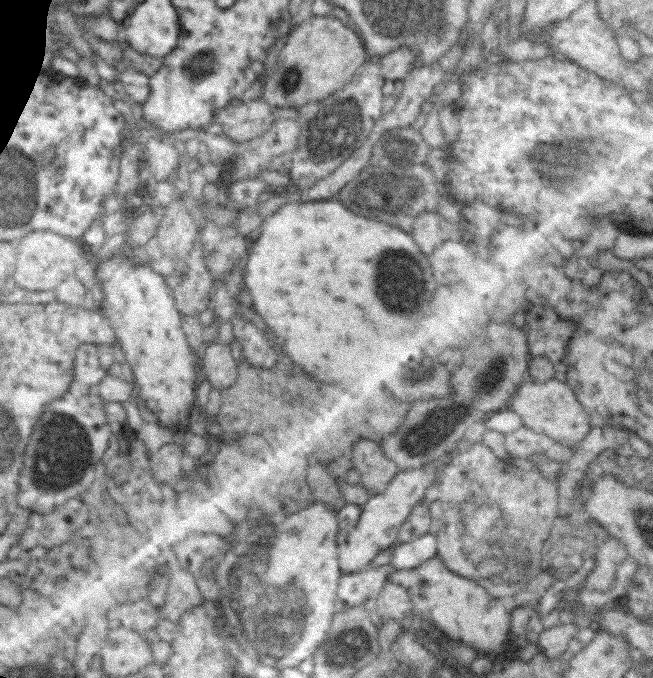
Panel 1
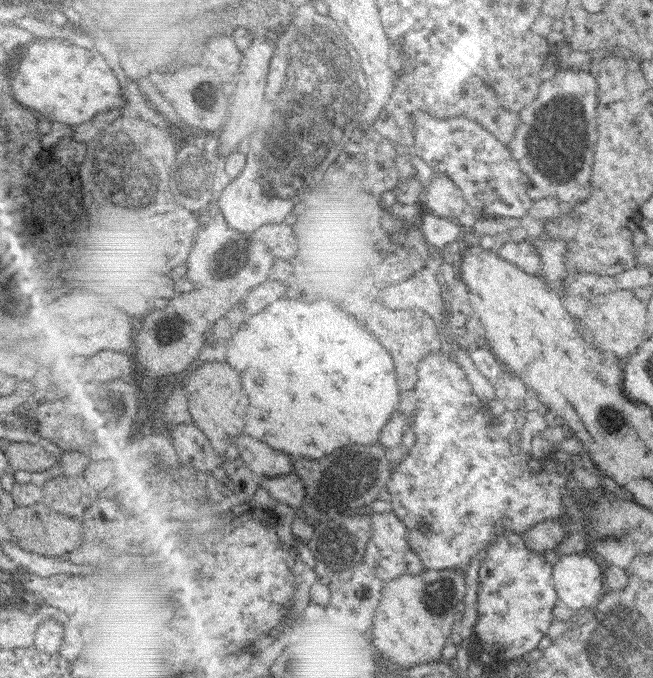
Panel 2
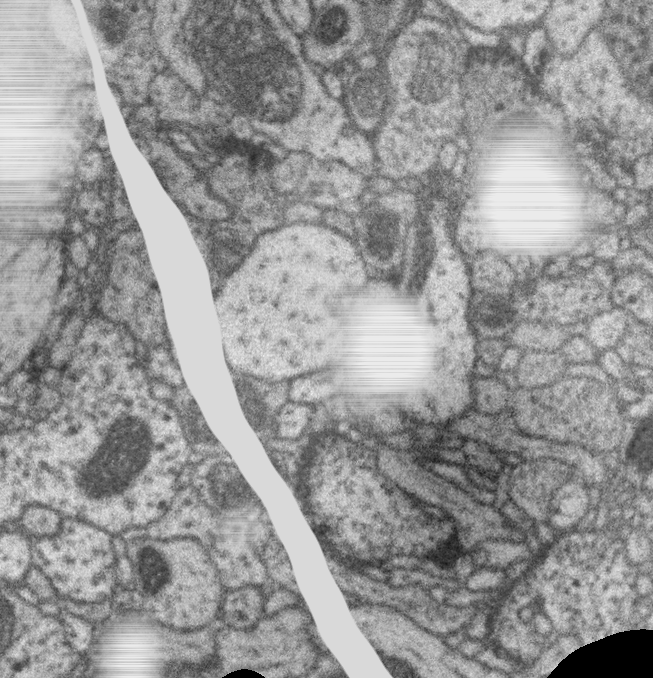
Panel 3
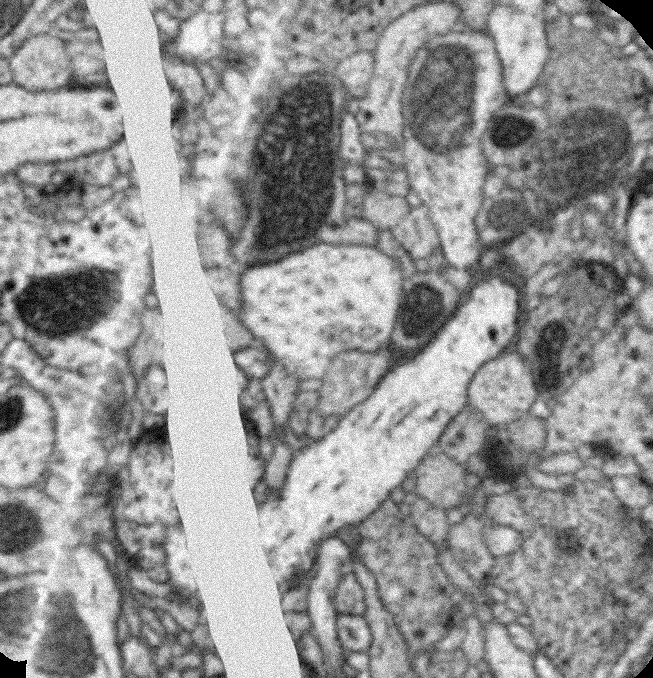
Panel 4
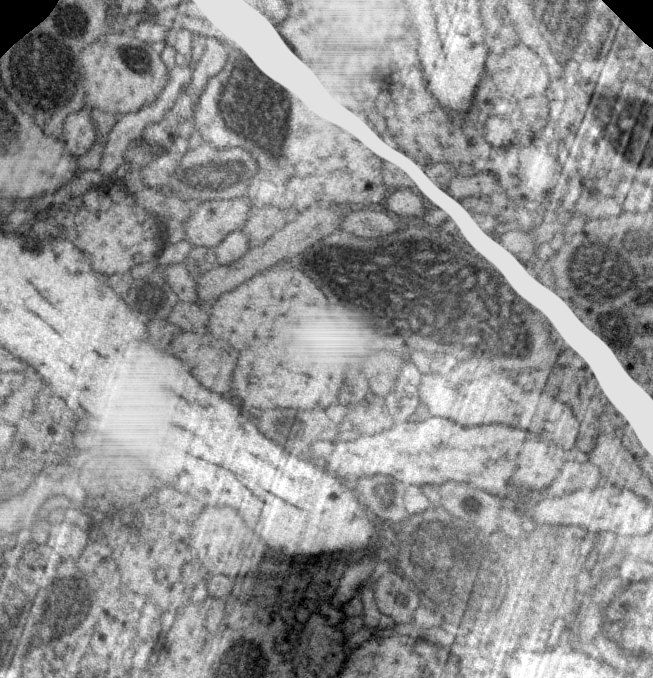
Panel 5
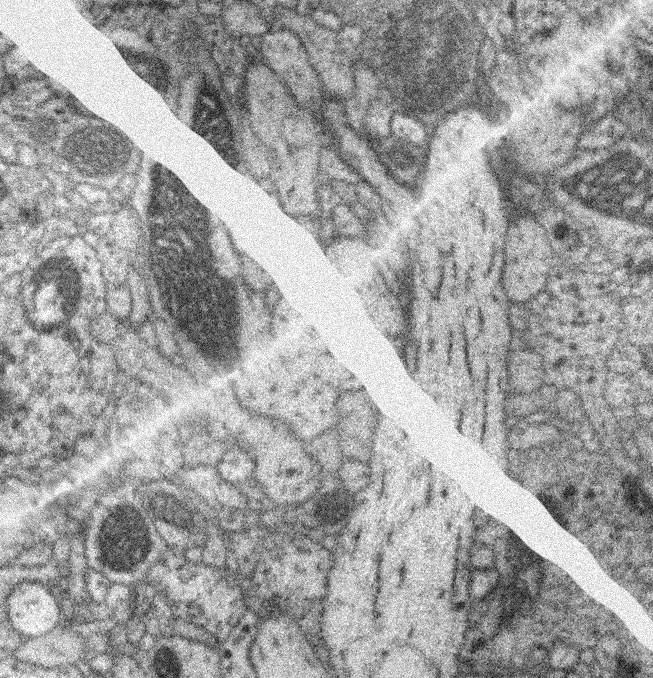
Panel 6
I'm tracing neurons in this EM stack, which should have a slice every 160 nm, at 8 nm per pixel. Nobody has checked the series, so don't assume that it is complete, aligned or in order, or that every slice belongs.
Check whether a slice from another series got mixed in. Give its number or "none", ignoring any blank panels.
none

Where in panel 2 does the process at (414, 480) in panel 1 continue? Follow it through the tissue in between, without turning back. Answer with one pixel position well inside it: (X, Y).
(247, 103)

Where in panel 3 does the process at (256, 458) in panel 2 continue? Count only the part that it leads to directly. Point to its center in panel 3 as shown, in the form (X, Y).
(318, 388)

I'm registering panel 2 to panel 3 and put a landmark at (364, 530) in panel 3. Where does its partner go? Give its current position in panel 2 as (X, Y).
(251, 613)

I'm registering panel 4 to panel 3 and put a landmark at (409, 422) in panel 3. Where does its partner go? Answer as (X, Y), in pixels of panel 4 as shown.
(317, 471)

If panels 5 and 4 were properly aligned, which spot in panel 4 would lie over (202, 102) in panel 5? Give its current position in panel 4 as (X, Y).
(45, 362)

